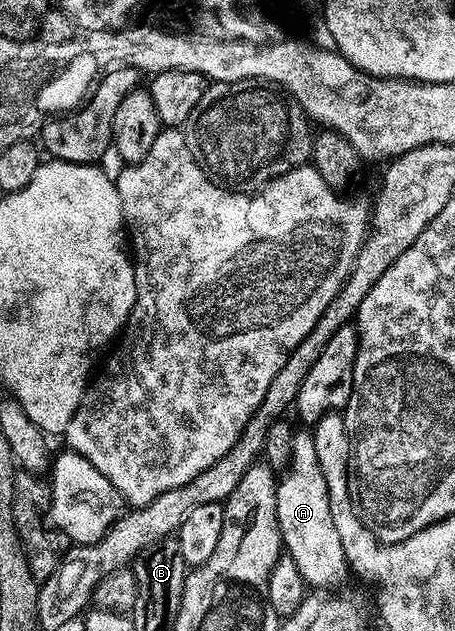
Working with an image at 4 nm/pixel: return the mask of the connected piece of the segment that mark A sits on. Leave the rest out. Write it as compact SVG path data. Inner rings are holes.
M295 431L294 457L285 473L278 480L276 512L282 535L285 555L296 562L307 585L314 590L334 590L348 577L348 565L344 558L344 545L332 522L332 510L328 510L328 482L324 482L324 470L320 470L320 458L316 458L314 438L309 431Z

